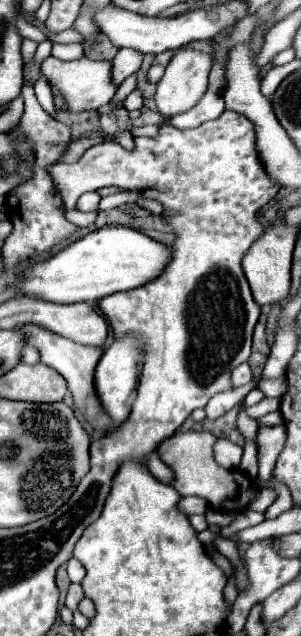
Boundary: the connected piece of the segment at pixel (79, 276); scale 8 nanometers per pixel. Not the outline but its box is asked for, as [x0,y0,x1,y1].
[18,227,172,303]

